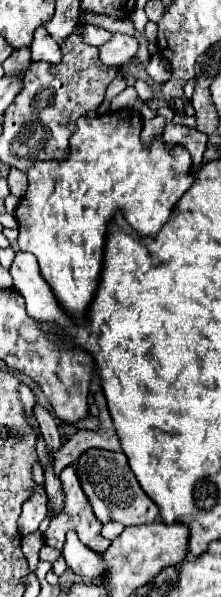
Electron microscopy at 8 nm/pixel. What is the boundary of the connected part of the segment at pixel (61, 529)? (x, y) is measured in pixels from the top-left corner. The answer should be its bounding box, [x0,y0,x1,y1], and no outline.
[43,464,111,554]

